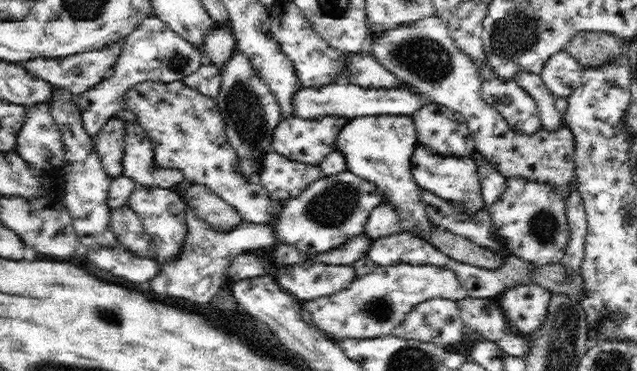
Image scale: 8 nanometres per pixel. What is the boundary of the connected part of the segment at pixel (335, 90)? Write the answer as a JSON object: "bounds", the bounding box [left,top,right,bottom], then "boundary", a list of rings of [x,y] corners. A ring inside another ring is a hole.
{"bounds":[293,83,426,119],"boundary":[[[330,83],[322,87],[304,87],[296,93],[294,97],[294,110],[296,114],[293,117],[300,119],[320,119],[326,115],[349,116],[350,119],[362,117],[364,115],[410,115],[418,111],[426,102],[422,95],[414,95],[406,89],[366,89],[354,84]]]}

